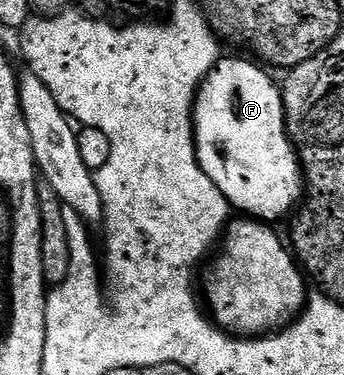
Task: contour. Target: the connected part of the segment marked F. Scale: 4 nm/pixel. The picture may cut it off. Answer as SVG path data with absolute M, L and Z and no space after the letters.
M218 59L216 68L201 83L197 99L193 101L193 140L197 144L197 161L203 174L219 186L230 205L246 217L274 222L285 215L288 217L298 207L303 196L303 173L285 128L281 88L273 85L272 78L260 63L249 60Z

